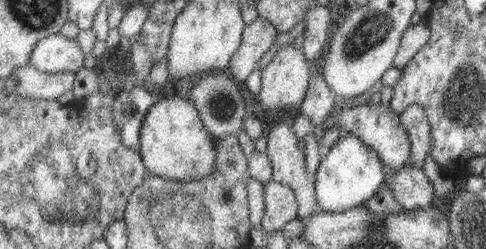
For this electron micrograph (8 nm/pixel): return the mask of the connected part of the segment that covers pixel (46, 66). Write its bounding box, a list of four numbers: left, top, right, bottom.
[30,34,84,73]

